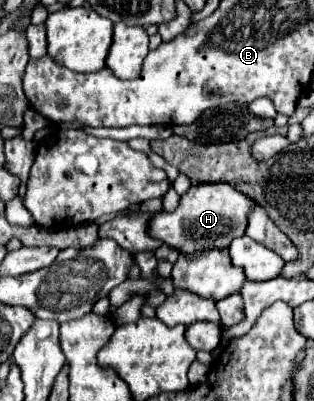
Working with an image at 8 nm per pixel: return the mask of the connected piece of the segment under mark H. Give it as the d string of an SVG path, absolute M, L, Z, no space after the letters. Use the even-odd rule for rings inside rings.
M202 183L192 185L180 199L180 205L172 213L156 213L152 219L152 235L162 239L166 245L176 247L180 253L196 253L206 249L224 249L232 239L242 237L248 227L248 215L256 201L236 191L228 183Z

